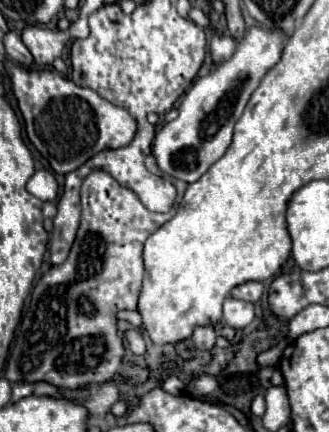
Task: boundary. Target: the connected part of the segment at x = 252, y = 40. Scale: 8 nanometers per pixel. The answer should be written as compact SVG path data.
M254 26L246 32L246 36L238 42L238 48L234 52L234 56L226 62L222 62L216 70L212 70L208 76L196 80L188 92L182 96L180 100L180 108L178 108L178 118L168 122L166 126L162 126L154 138L154 144L152 144L152 154L156 156L156 162L158 162L158 168L168 174L168 176L174 176L178 180L184 180L184 182L196 182L224 152L226 148L230 146L232 142L232 132L234 132L234 124L238 122L238 118L242 116L252 92L258 88L262 76L280 60L282 56L282 48L284 48L284 32L270 32L266 28L260 28L260 26Z

